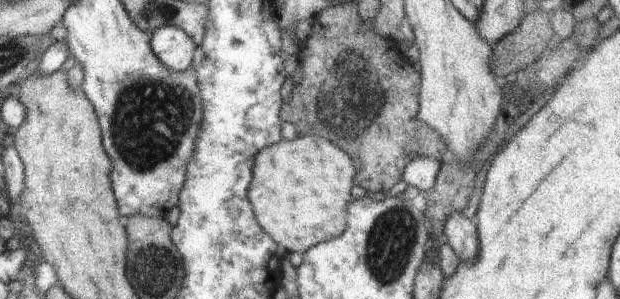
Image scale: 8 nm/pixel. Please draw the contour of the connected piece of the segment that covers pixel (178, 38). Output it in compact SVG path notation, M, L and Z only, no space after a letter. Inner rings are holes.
M166 25L150 33L150 46L158 60L174 72L184 72L193 64L197 44L179 26Z

